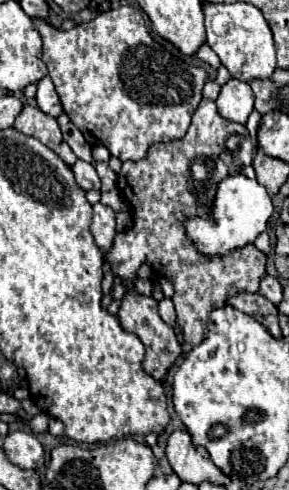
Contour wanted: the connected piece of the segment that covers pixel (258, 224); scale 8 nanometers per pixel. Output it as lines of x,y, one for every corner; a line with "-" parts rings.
232,174
218,184
216,196
212,200
210,212
204,218
186,218
184,228
188,240
196,246
196,250
206,258
230,256
234,250
254,244
254,240
266,230
268,218
272,216
272,200
258,180
252,180
244,174

